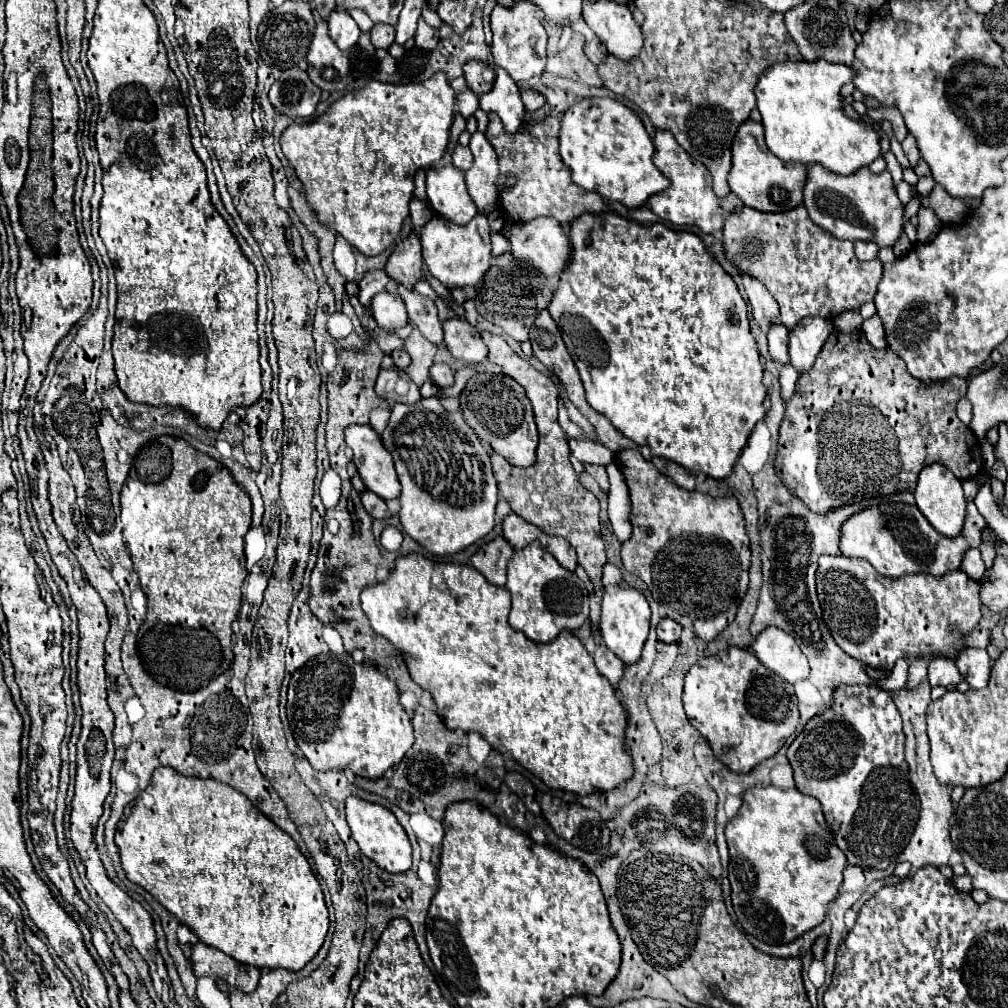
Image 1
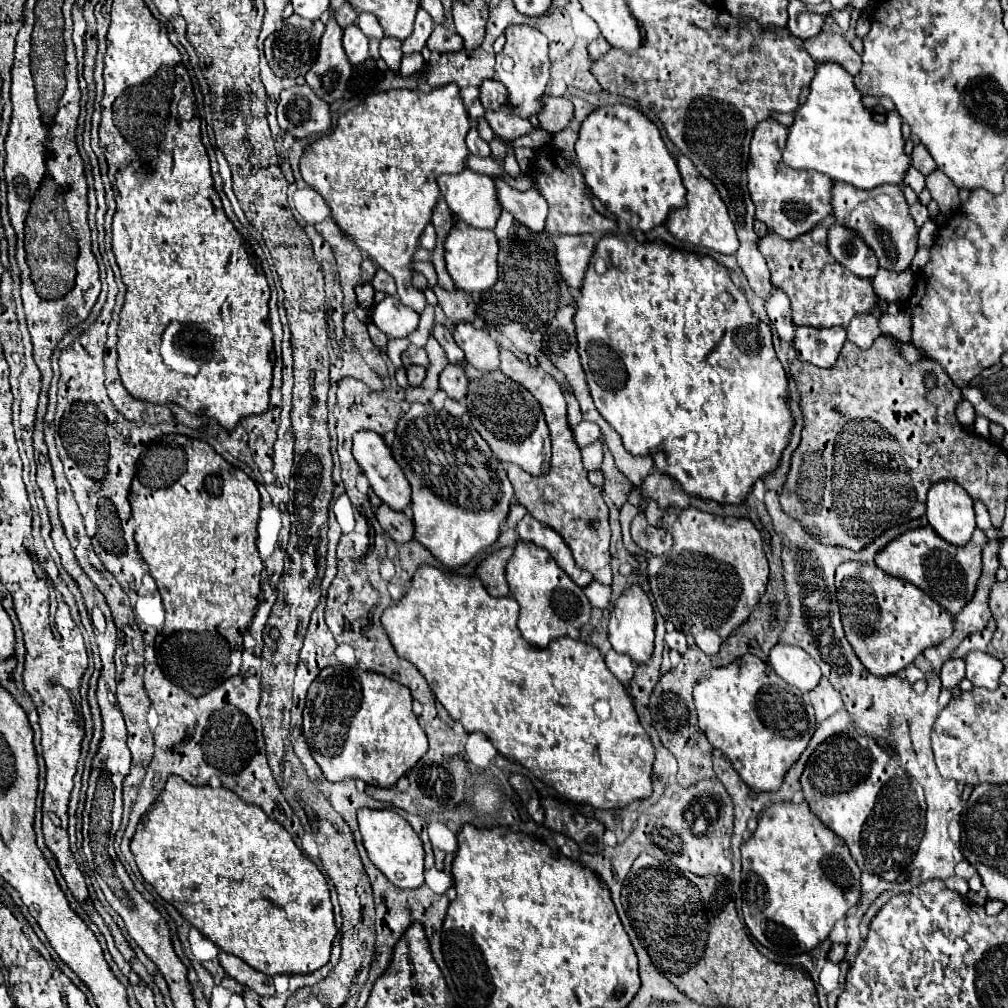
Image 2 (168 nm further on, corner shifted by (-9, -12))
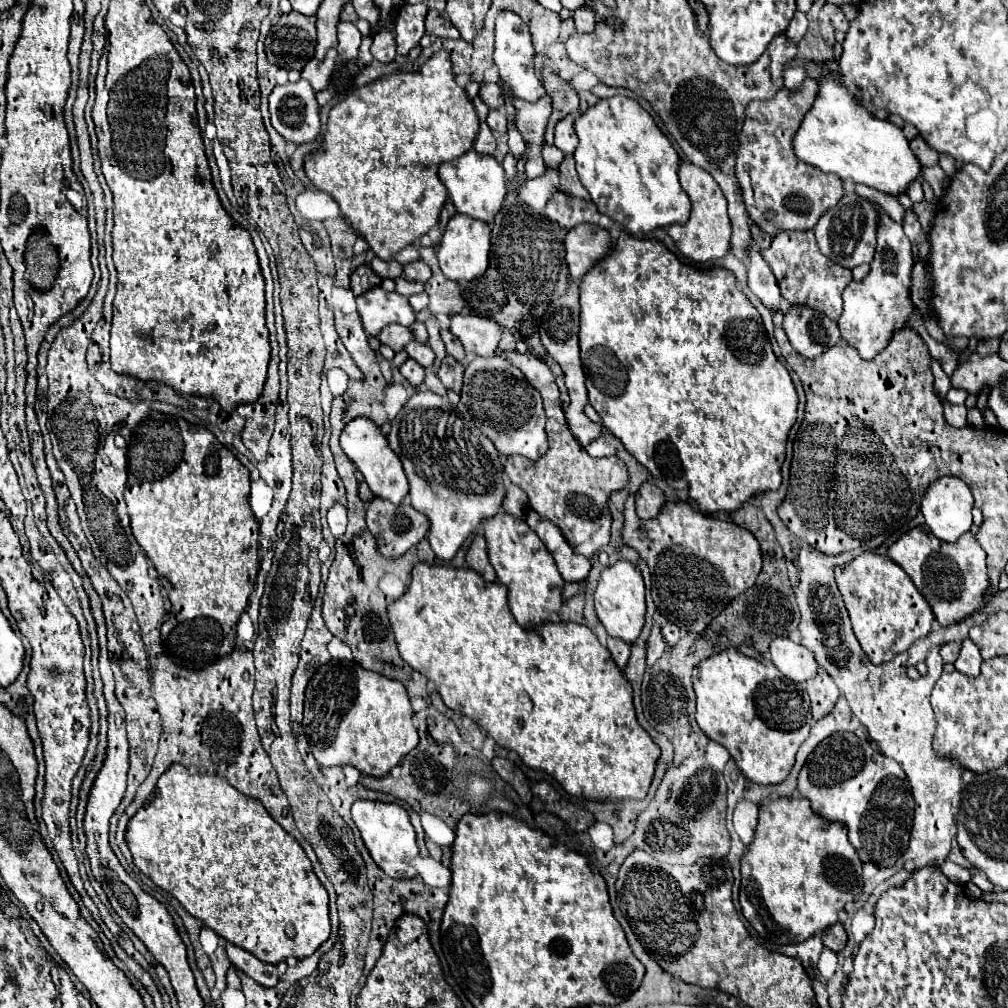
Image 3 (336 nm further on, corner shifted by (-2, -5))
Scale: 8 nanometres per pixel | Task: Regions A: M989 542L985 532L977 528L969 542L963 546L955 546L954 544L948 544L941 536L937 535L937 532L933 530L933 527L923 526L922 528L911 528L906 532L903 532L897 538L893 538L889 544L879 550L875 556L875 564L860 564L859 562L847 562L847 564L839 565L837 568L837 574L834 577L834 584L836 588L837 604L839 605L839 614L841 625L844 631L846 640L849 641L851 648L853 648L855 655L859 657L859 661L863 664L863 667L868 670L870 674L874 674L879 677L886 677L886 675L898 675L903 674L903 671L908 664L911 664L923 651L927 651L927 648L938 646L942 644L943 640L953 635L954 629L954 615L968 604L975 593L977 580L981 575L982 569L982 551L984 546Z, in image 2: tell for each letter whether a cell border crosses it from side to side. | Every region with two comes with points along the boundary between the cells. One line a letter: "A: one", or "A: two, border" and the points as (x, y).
A: two, border (875, 565), (887, 574), (904, 579), (922, 589), (953, 615)

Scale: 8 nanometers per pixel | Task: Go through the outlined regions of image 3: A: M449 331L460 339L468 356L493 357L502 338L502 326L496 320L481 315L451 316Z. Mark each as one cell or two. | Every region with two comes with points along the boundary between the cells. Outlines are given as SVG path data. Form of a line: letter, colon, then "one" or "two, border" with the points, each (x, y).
A: one

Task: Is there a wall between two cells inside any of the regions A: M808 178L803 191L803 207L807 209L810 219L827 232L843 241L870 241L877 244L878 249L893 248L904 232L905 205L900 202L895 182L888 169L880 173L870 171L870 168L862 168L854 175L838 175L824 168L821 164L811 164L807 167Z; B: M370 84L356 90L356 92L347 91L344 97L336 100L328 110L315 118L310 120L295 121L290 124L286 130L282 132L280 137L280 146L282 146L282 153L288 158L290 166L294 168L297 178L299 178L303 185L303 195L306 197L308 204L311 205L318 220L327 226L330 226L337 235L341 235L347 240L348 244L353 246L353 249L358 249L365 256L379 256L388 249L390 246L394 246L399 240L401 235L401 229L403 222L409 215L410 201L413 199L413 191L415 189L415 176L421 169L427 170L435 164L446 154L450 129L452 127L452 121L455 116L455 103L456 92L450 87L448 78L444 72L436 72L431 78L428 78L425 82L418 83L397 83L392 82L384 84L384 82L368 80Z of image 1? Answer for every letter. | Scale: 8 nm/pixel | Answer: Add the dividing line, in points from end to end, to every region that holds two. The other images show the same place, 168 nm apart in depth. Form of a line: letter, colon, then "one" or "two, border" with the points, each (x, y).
A: one
B: one

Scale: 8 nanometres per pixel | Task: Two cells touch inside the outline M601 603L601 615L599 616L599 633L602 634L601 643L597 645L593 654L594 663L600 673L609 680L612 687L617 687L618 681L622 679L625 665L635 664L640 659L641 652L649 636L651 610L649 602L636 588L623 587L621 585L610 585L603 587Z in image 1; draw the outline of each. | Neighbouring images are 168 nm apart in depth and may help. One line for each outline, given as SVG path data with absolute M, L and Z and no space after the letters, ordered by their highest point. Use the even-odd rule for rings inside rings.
M610 585L603 587L601 615L599 616L599 633L604 643L614 654L617 654L625 665L635 664L649 636L651 610L649 602L636 588Z
M604 643L597 645L596 652L593 654L594 663L600 673L609 680L612 687L617 687L618 681L622 679L625 664L614 654Z

